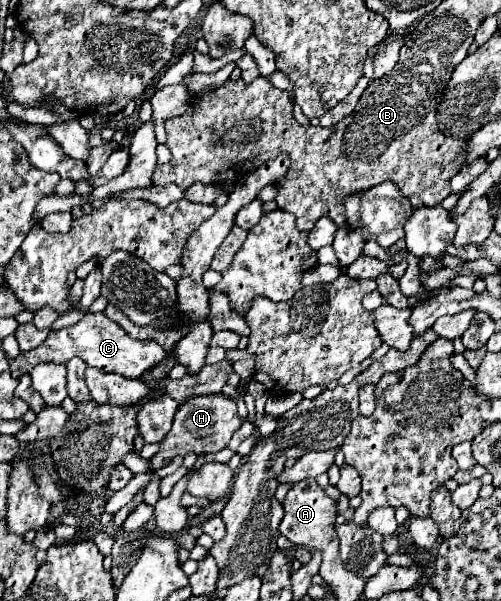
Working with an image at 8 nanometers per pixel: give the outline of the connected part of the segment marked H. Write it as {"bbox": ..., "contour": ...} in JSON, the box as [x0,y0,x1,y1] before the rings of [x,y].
{"bbox":[147,395,241,471],"contour":[[[199,395],[199,397],[189,397],[177,407],[171,431],[159,441],[159,453],[155,453],[147,463],[153,471],[161,469],[167,459],[173,459],[177,455],[187,455],[187,453],[215,453],[227,447],[233,431],[241,427],[241,419],[237,415],[237,405],[233,399],[225,395]]]}

